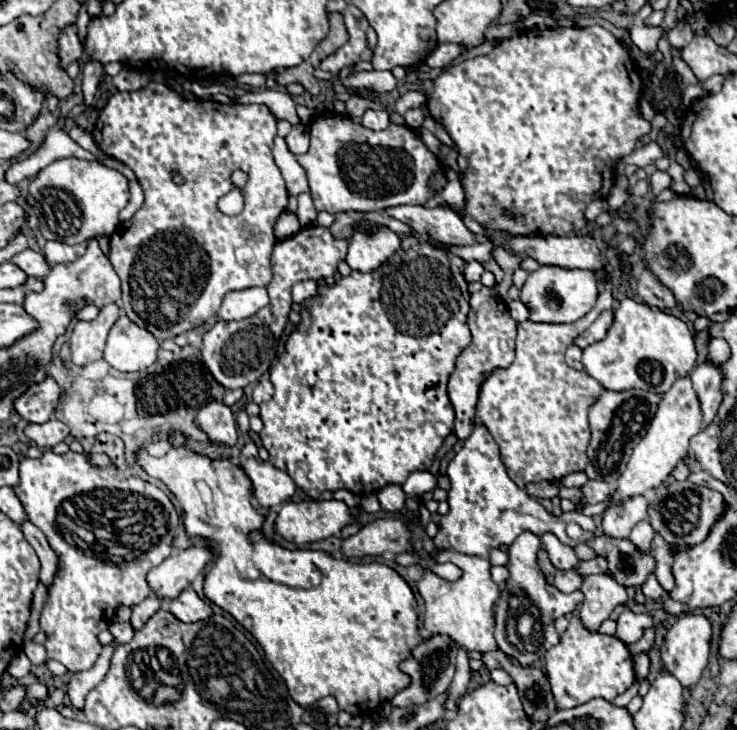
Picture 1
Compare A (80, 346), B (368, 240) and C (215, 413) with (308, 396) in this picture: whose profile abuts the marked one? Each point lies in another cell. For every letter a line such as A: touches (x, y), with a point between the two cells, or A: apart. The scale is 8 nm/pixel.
A: apart
B: touches (383, 263)
C: apart

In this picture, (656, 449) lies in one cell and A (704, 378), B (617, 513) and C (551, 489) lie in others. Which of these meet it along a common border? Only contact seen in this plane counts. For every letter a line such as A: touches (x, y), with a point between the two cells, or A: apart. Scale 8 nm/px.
A: touches (698, 399)
B: touches (628, 498)
C: apart

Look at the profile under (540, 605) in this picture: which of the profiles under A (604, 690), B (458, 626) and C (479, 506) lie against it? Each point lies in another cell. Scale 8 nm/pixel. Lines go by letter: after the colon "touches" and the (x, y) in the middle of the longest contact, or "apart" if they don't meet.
A: touches (552, 646)
B: touches (495, 619)
C: touches (525, 531)

